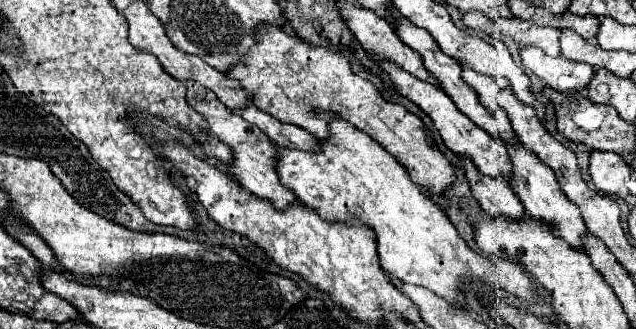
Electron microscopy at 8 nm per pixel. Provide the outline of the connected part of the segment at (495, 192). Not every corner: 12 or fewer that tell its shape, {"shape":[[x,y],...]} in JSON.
{"shape":[[458,155],[474,199],[500,219],[522,219],[524,207],[506,181],[480,175]]}

